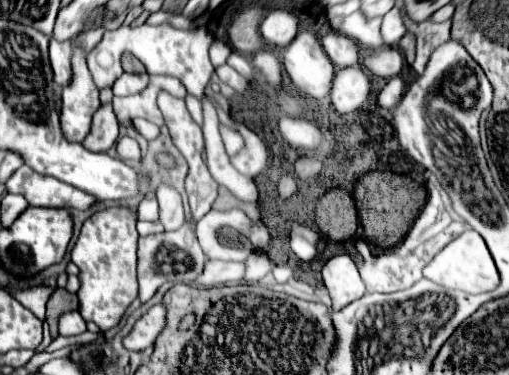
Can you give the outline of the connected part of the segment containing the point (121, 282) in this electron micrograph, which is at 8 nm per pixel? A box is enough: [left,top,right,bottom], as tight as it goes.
[73,207,139,329]

